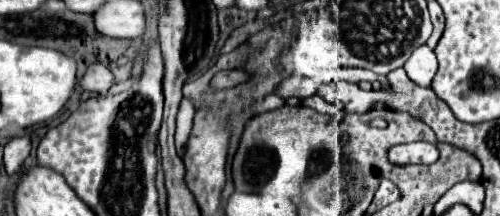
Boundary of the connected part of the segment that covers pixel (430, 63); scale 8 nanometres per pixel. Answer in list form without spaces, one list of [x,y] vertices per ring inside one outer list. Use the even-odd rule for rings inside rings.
[[[419,46],[411,58],[405,62],[403,70],[407,76],[419,84],[419,86],[429,86],[435,72],[437,72],[437,56],[429,46]]]

